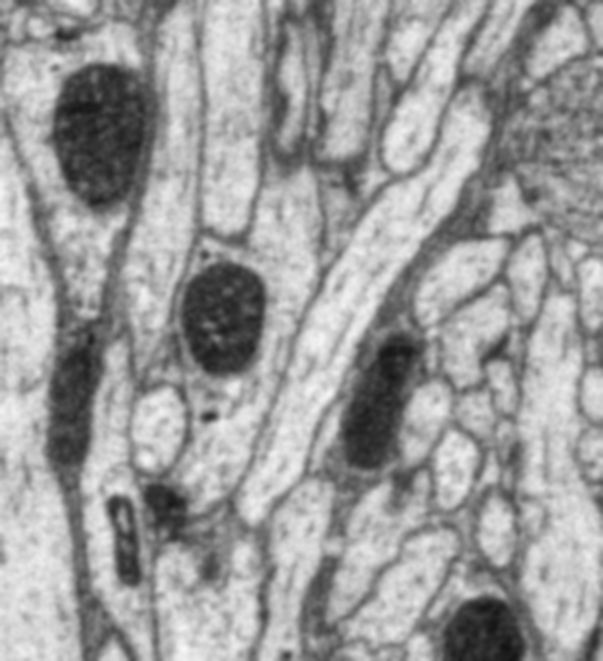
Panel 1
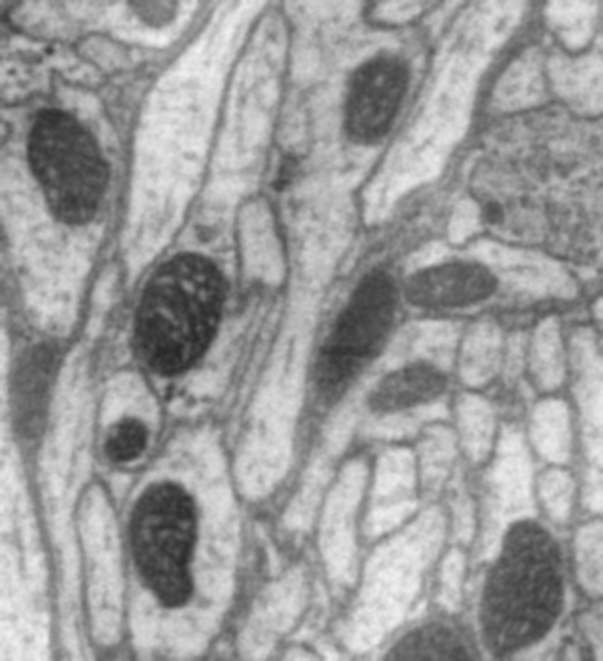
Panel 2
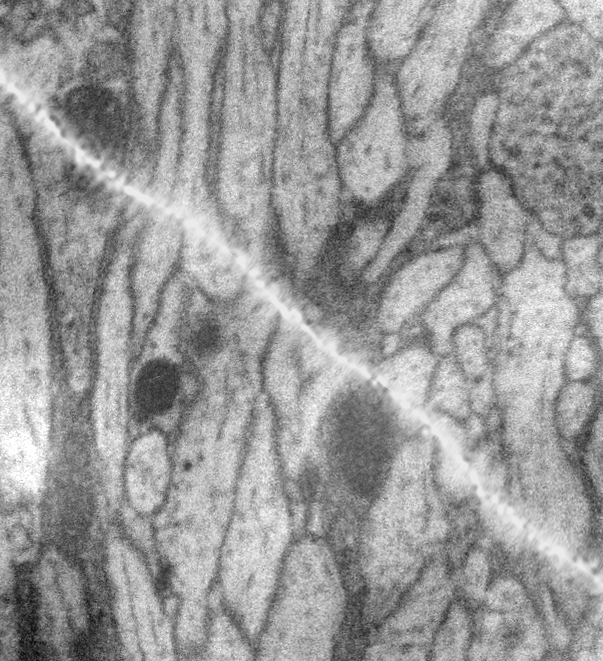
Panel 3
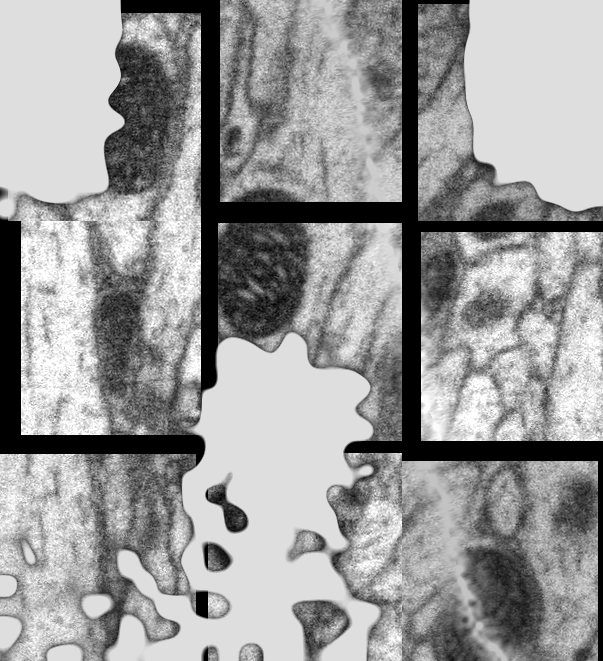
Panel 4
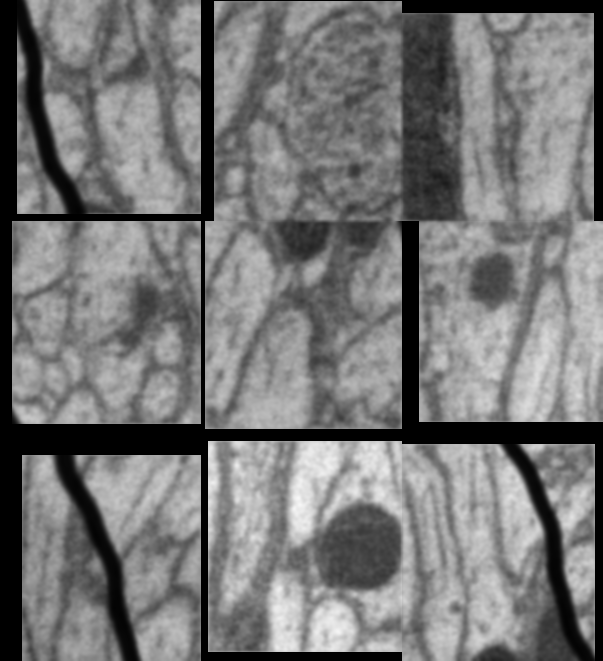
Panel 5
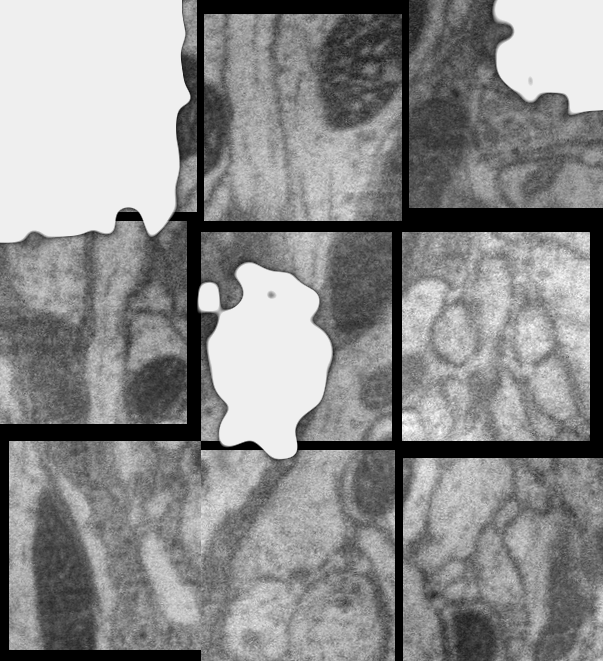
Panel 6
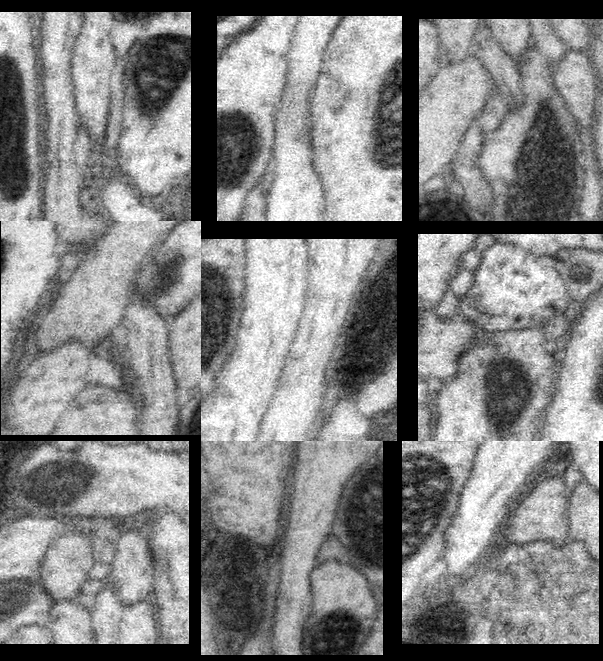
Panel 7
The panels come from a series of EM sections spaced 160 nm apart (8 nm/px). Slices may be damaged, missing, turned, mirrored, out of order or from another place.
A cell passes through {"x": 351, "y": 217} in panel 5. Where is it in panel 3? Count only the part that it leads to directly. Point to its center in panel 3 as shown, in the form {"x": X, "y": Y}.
{"x": 579, "y": 254}

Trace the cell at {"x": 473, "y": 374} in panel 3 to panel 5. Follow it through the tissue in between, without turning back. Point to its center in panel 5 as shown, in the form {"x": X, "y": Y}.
{"x": 45, "y": 316}

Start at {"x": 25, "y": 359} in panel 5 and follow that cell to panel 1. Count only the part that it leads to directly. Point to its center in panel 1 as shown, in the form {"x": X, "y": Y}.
{"x": 476, "y": 413}

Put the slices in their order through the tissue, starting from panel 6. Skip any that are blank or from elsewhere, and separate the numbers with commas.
6, 7, 2, 4, 1, 3, 5

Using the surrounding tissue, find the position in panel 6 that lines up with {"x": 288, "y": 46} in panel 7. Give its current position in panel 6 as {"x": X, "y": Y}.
{"x": 228, "y": 23}

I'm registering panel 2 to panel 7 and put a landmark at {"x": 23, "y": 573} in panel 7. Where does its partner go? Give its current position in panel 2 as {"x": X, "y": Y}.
{"x": 426, "y": 372}

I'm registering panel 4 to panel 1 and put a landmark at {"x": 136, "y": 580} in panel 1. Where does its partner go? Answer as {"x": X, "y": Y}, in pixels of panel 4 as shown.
{"x": 149, "y": 546}

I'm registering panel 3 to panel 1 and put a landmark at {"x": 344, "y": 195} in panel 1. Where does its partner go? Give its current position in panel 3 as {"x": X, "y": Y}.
{"x": 311, "y": 202}

